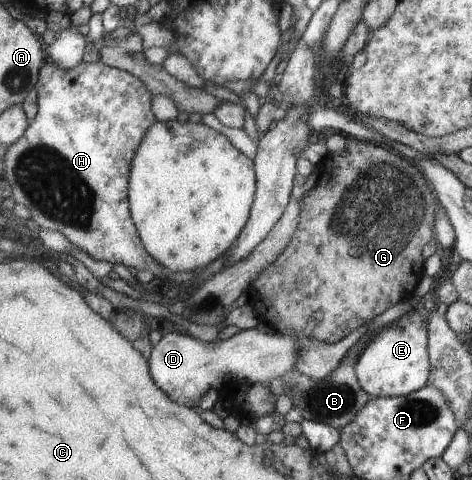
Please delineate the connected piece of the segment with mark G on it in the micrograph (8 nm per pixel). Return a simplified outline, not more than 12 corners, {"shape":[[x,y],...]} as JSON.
{"shape":[[346,137],[244,302],[333,344],[413,295],[434,194]]}

